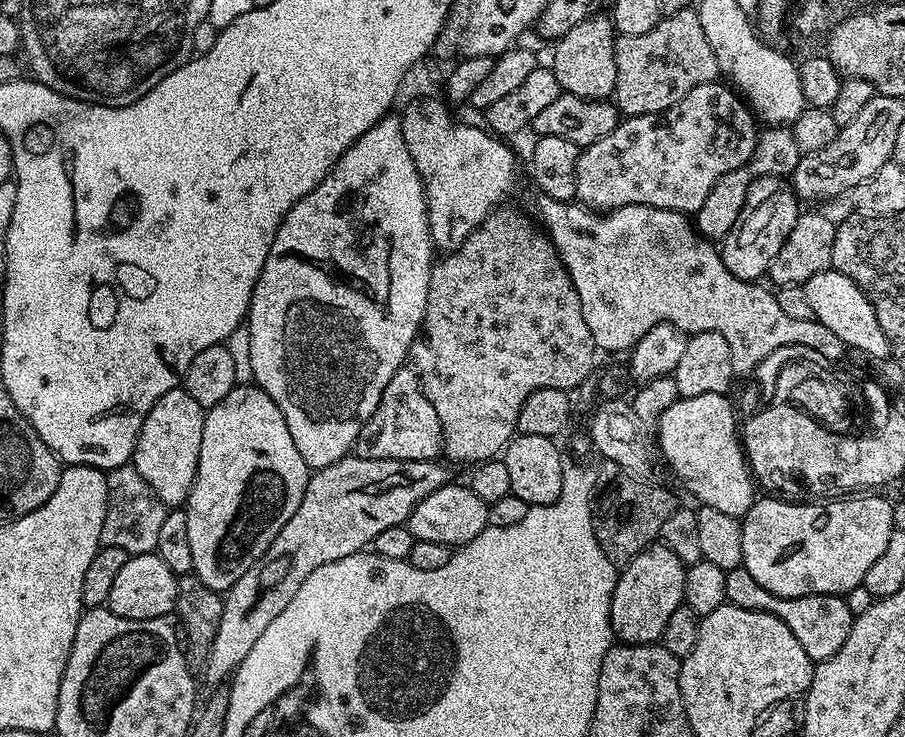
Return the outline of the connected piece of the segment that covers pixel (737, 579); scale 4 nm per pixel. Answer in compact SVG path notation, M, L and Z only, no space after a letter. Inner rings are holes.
M742 566L726 572L726 601L742 610L765 612L777 616L786 626L790 626L790 634L798 638L802 650L814 662L828 660L846 642L852 629L854 619L852 611L846 606L843 595L838 596L799 596L798 598L782 598L770 594L754 578L750 578L750 570Z

